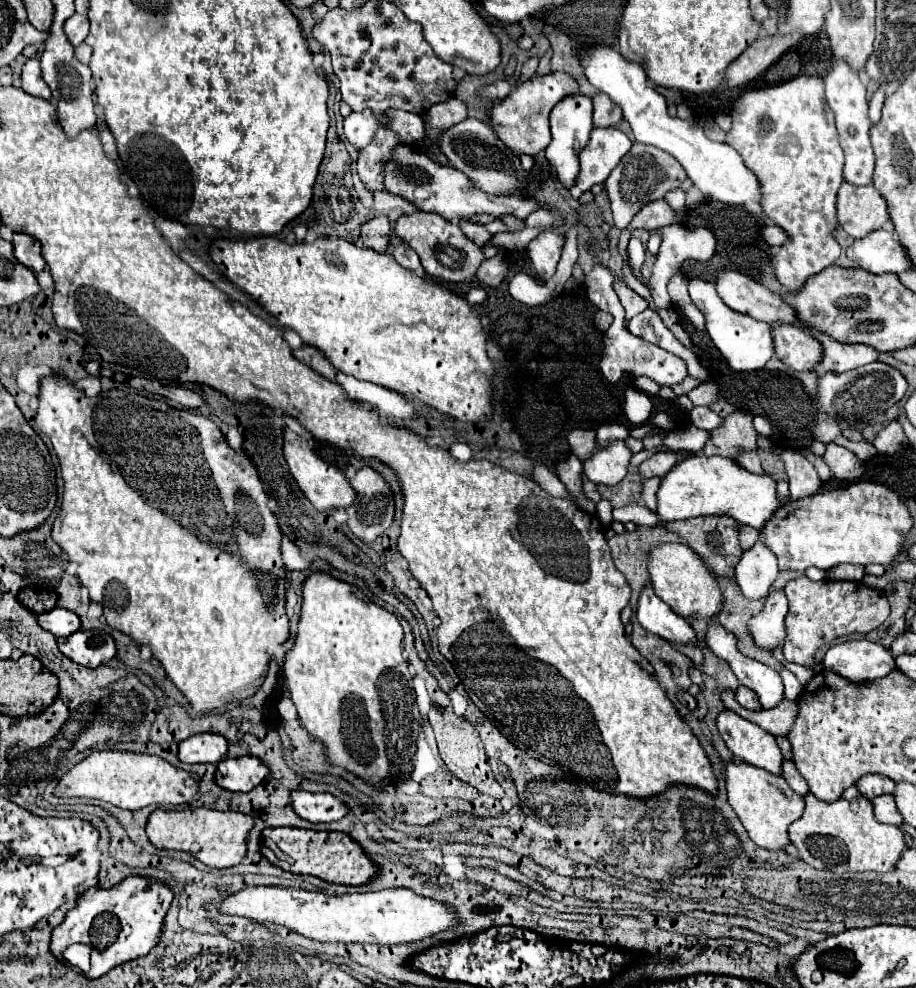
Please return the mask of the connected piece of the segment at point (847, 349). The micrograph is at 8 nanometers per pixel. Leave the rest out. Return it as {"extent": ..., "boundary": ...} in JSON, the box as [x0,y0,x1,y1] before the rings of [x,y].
{"extent":[804,327,878,373],"boundary":[[[804,327],[808,333],[812,333],[822,345],[824,345],[824,359],[820,363],[822,369],[826,371],[834,371],[834,373],[844,373],[850,369],[856,369],[860,365],[872,363],[878,359],[878,351],[874,347],[868,345],[844,345],[838,343],[834,339],[830,339],[828,335],[822,335],[818,331],[812,331],[808,327]]]}

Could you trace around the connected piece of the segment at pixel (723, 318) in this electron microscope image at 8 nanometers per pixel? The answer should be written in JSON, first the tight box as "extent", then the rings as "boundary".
{"extent":[688,279,774,371],"boundary":[[[690,279],[688,291],[690,291],[692,303],[702,311],[702,315],[706,319],[708,335],[714,341],[716,349],[726,359],[726,363],[734,371],[758,371],[758,369],[764,369],[766,361],[774,355],[772,327],[768,323],[752,319],[750,315],[742,315],[742,313],[736,313],[730,307],[726,307],[722,303],[722,299],[718,297],[712,283],[706,283],[706,281],[700,281],[700,279]]]}

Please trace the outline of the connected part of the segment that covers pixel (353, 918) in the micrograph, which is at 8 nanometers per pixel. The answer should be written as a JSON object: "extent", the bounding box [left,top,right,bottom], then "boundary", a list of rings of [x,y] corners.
{"extent":[218,887,456,943],"boundary":[[[246,887],[218,905],[220,913],[246,917],[258,923],[284,925],[290,931],[314,941],[342,941],[342,943],[412,943],[426,935],[440,933],[456,925],[452,907],[420,897],[410,889],[386,889],[374,893],[324,895],[320,891],[286,889],[286,887]]]}

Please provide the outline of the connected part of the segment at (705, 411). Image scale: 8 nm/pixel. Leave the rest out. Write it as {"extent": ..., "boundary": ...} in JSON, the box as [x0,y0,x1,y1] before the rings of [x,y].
{"extent":[690,406,723,431],"boundary":[[[695,406],[690,412],[690,420],[696,427],[711,431],[722,424],[723,418],[708,407]]]}

